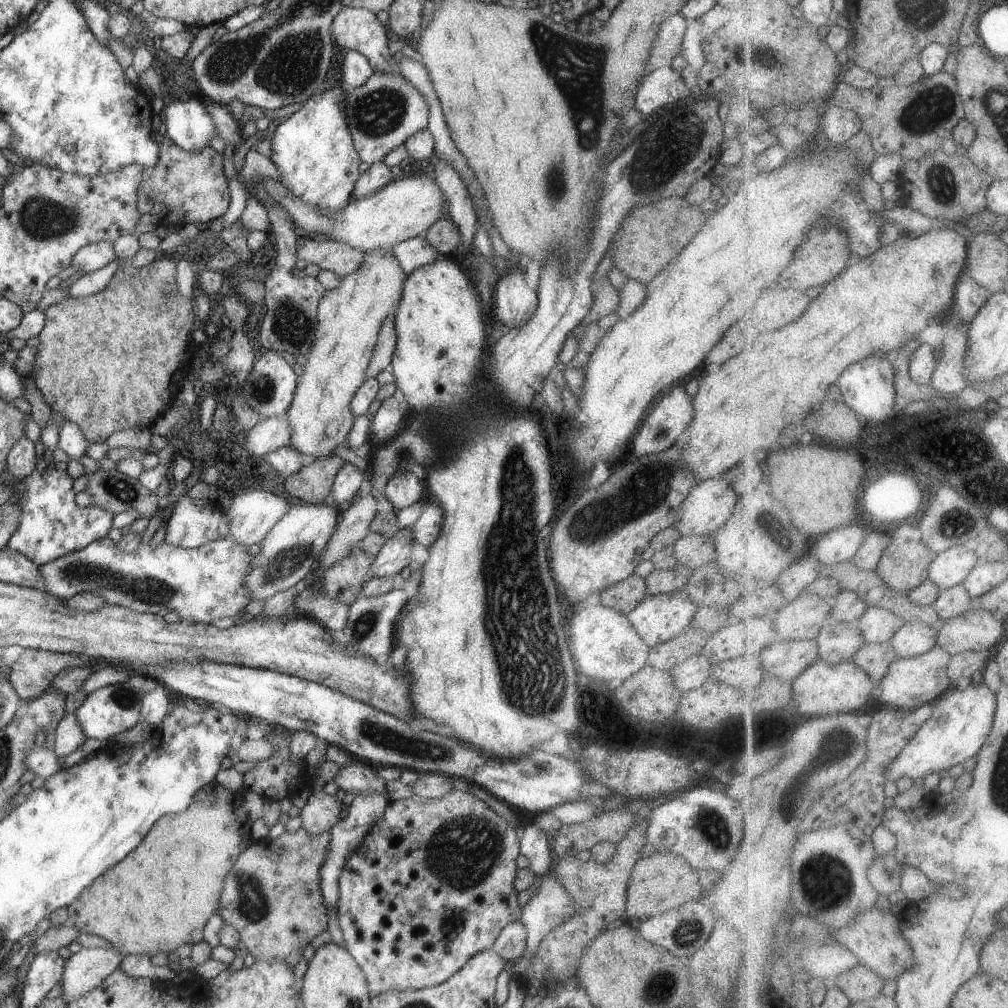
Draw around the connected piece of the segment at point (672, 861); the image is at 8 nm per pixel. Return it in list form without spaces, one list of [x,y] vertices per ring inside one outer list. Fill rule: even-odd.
[[[656,852],[652,856],[641,857],[633,866],[631,879],[627,888],[627,905],[625,921],[636,924],[671,908],[681,907],[688,900],[697,899],[702,887],[698,883],[698,873],[685,858]]]

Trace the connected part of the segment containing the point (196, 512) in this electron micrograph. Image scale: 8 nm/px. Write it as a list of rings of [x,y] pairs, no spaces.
[[[187,494],[175,502],[173,513],[166,522],[165,543],[185,549],[195,549],[207,542],[230,537],[229,520],[219,501],[190,498]]]

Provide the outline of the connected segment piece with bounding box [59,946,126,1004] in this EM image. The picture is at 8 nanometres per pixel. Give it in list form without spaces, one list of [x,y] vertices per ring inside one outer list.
[[[114,946],[110,949],[82,947],[65,962],[65,969],[59,982],[62,988],[60,997],[67,1004],[85,997],[118,969],[124,958],[126,955],[123,954],[123,950],[120,951]]]

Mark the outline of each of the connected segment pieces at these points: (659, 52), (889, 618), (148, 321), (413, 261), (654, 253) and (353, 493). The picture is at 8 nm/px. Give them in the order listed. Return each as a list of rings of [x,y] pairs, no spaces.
[[[682,14],[670,15],[664,23],[655,38],[655,45],[651,50],[652,55],[661,56],[668,62],[681,54],[682,40],[684,40],[684,31],[687,28],[688,20]]]
[[[872,606],[862,618],[862,630],[868,642],[888,642],[902,626],[906,626],[906,620],[902,616],[896,616],[892,610],[878,606]]]
[[[169,254],[158,256],[155,261],[138,268],[134,268],[130,261],[124,262],[118,267],[114,278],[102,292],[85,297],[68,297],[45,310],[45,325],[42,332],[38,335],[40,343],[36,349],[35,365],[31,370],[30,376],[34,379],[36,386],[42,391],[52,410],[56,413],[60,412],[70,422],[77,424],[90,445],[95,442],[106,441],[111,434],[119,430],[126,430],[133,426],[153,427],[156,420],[166,412],[168,406],[176,398],[178,384],[181,379],[186,378],[191,371],[194,351],[191,344],[191,333],[193,323],[197,317],[196,305],[178,293],[176,266],[177,263],[172,260]]]
[[[423,235],[395,244],[391,255],[396,257],[401,269],[407,275],[421,266],[436,262],[439,258],[439,252],[427,242]]]
[[[684,197],[663,198],[652,205],[635,206],[614,238],[615,266],[628,278],[646,286],[704,226],[705,214],[701,206],[688,203]]]
[[[344,463],[336,473],[330,499],[338,509],[344,502],[352,502],[354,498],[366,489],[366,474],[354,464]]]

